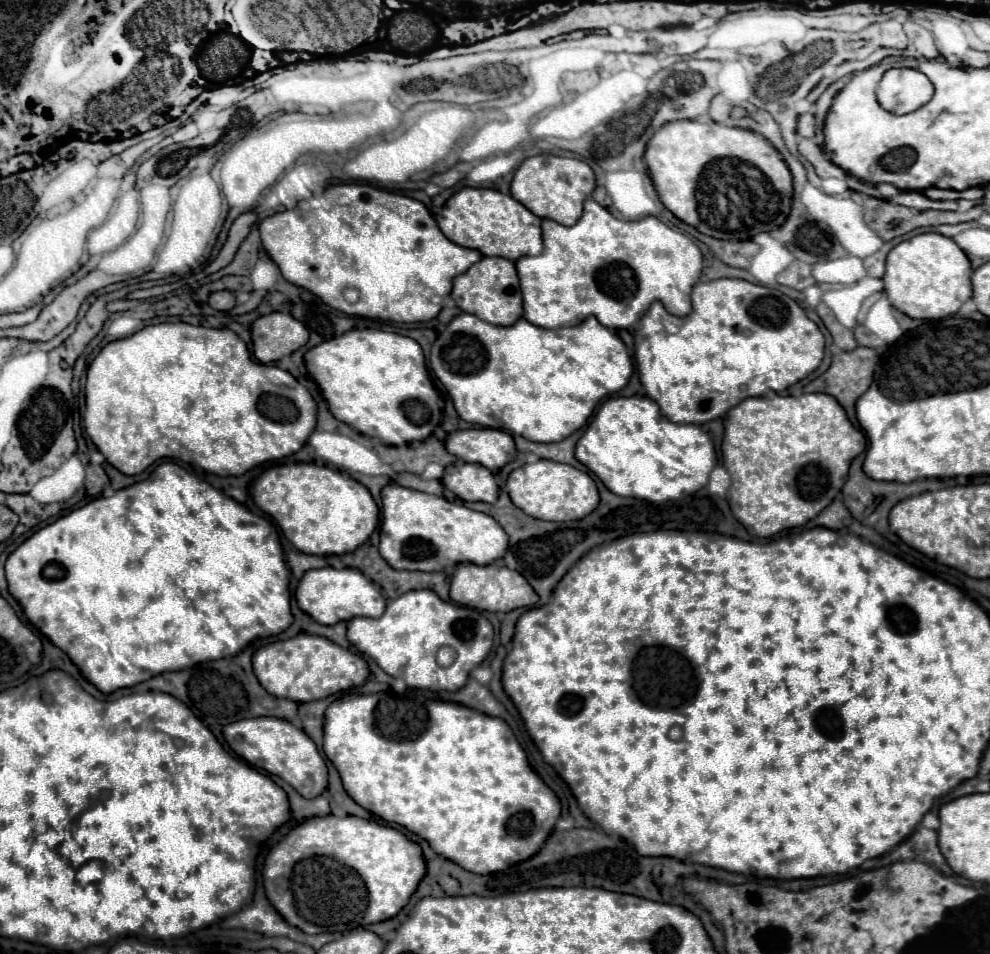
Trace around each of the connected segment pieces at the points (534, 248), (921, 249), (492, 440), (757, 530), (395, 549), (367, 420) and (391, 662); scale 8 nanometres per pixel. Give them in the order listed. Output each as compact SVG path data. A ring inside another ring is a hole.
M462 188L458 190L436 216L440 230L458 246L474 248L484 256L502 256L518 260L522 256L536 256L542 252L540 218L524 208L510 194L492 188Z
M928 232L904 240L890 250L882 280L884 292L894 308L910 318L940 320L942 316L956 314L960 306L972 298L970 272L972 266L968 256L952 238Z
M496 428L456 430L446 438L446 450L464 462L476 462L496 472L516 458L516 446L508 432Z
M834 396L746 398L724 416L722 464L732 480L726 494L730 510L758 538L804 526L836 498L850 462L864 450L864 434L852 426Z
M396 482L382 488L380 554L396 570L442 572L454 568L456 562L484 566L502 558L506 548L508 534L488 514L448 502L444 496L404 488Z
M352 328L338 338L326 340L310 348L304 354L304 362L312 378L318 382L330 412L338 420L346 422L348 426L352 426L354 430L366 436L380 438L382 442L392 446L400 446L416 440L426 440L440 424L440 416L442 416L440 396L436 394L432 380L428 378L420 344L408 336L400 336L400 334L384 332L376 328L364 328L364 330Z
M410 590L390 602L380 618L352 618L348 622L348 640L390 676L406 676L406 684L412 688L428 690L458 690L466 684L468 674L490 652L494 630L492 624L474 608L444 602L432 590ZM442 646L458 650L458 658L452 666L440 668L436 664L436 652Z

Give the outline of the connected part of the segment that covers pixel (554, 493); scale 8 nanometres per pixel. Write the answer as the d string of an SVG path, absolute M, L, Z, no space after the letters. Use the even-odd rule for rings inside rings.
M538 460L534 464L524 464L512 470L506 482L506 490L514 506L524 510L528 516L554 522L580 520L582 516L588 516L600 500L596 482L590 478L590 474L570 464L560 464L552 460Z

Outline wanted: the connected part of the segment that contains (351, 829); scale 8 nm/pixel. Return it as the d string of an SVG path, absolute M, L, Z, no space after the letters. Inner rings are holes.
M314 816L294 826L264 860L264 890L274 910L292 926L306 934L348 932L354 926L368 926L396 916L426 874L426 862L418 844L408 840L400 830L382 826L364 818Z

